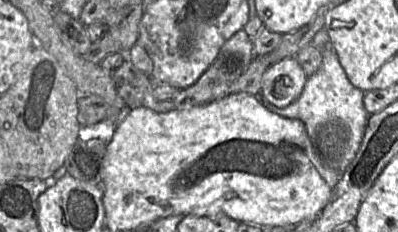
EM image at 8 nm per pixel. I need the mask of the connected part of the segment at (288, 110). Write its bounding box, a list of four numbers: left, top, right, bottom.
[265,49,370,175]

